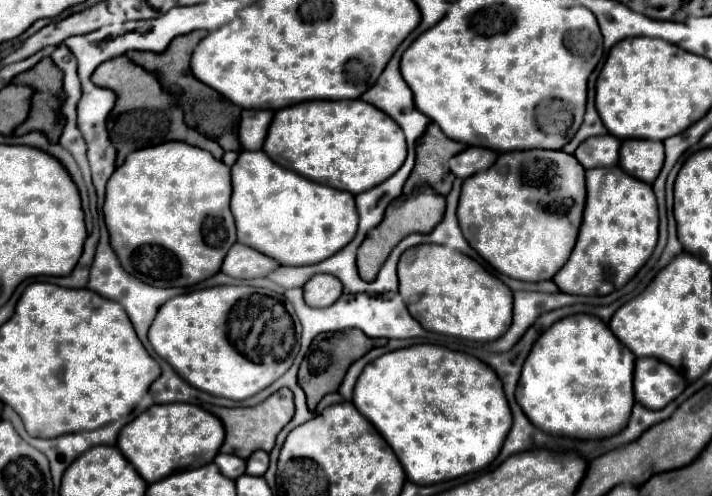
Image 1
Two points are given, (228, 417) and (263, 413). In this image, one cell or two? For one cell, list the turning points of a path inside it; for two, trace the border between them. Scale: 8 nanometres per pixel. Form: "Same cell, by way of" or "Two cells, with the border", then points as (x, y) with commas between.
Same cell, by way of (245, 418)

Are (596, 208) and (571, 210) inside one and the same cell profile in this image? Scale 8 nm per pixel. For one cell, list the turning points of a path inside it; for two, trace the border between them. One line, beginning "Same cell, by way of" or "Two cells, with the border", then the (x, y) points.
Two cells, with the border (553, 280), (555, 275), (562, 269), (562, 266), (567, 263), (572, 250), (577, 244), (579, 231), (583, 224), (587, 198), (586, 170)

